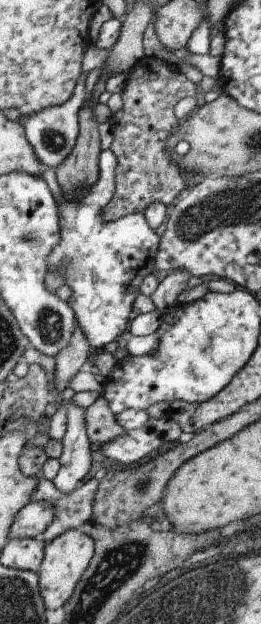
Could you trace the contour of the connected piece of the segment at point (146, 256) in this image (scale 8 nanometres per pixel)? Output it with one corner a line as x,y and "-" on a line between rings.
109,148
100,151
96,180
86,188
77,186
70,198
63,195
61,199
55,200
59,239
46,257
46,271
55,271
57,275
61,275
63,283
71,290
66,304
74,313
76,325
80,327
87,345
95,350
111,343
125,331
127,319
131,318
131,304
139,294
139,283
145,275
156,273
155,256
160,242
160,237
149,227
141,212
130,213
109,222
102,221
99,217
101,208
111,199
114,190
115,162
115,156

